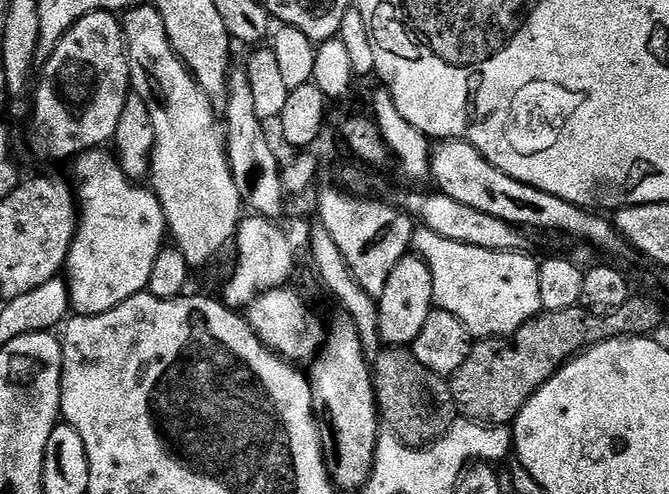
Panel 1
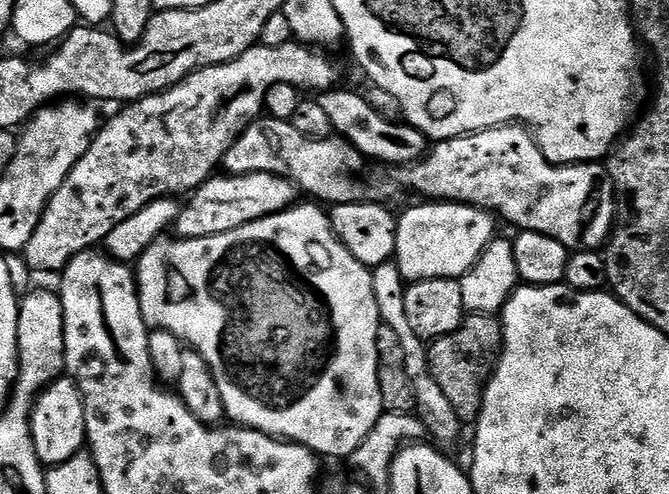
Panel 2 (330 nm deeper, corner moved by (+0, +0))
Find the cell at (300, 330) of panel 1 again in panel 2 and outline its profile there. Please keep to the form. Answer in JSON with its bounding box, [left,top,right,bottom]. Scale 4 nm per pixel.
[135,203,384,458]

